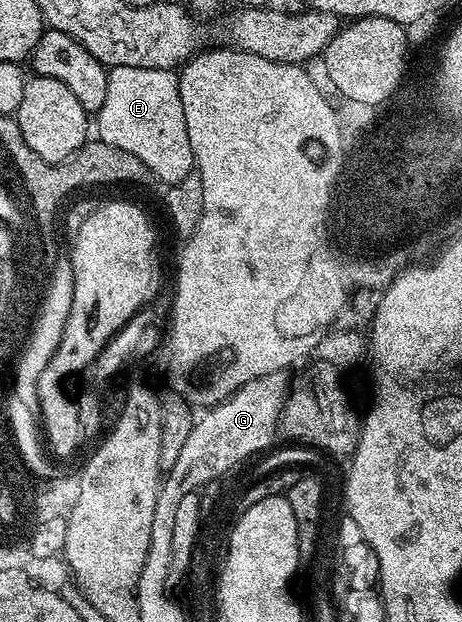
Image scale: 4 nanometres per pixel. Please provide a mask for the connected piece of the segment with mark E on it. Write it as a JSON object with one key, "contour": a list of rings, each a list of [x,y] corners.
{"contour":[[[113,67],[107,73],[105,105],[97,113],[98,138],[133,153],[163,185],[180,183],[192,174],[195,158],[185,129],[179,77],[166,67]]]}

